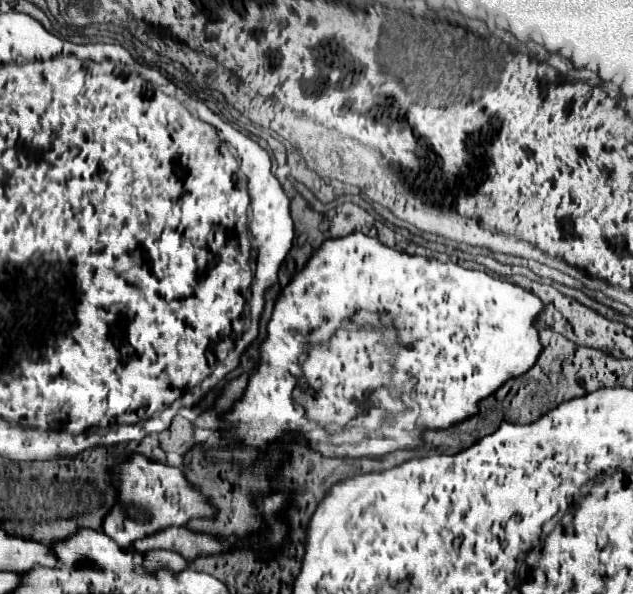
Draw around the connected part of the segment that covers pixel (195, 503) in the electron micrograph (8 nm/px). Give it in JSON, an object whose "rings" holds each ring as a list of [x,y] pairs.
{"rings":[[[133,455],[129,461],[115,467],[115,487],[119,489],[119,503],[111,509],[111,513],[103,521],[103,533],[107,533],[119,547],[127,549],[135,541],[145,539],[145,535],[153,535],[157,531],[163,531],[167,527],[175,525],[187,525],[191,519],[203,519],[203,517],[215,517],[215,507],[209,503],[209,499],[193,487],[193,483],[183,475],[181,469],[149,461],[143,455]]]}

